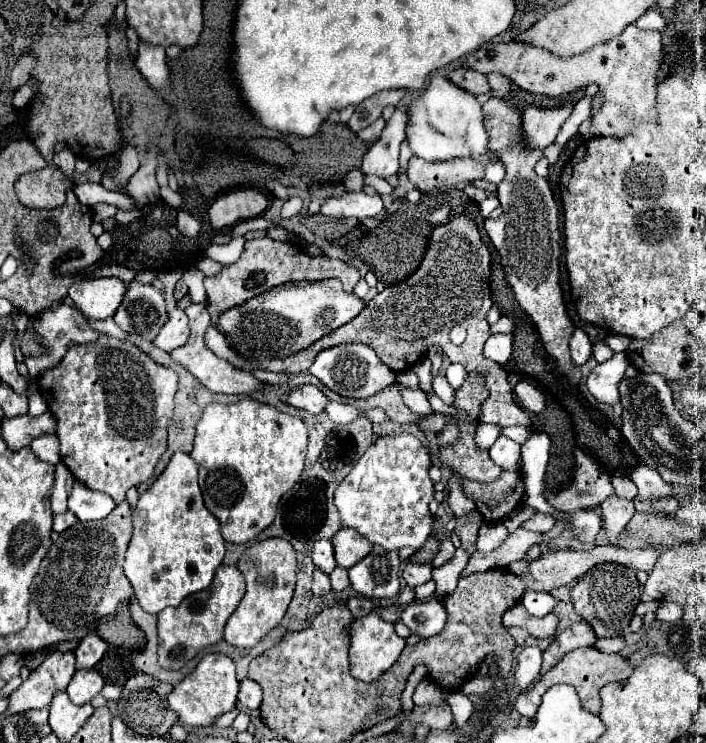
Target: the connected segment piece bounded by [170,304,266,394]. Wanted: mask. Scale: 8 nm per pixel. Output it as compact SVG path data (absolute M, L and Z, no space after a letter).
M190 304L190 306L186 308L186 314L194 314L192 326L190 326L190 338L188 338L188 342L186 342L182 348L170 352L170 358L172 358L174 362L178 362L180 366L184 366L188 372L192 372L192 374L194 374L208 390L212 390L212 392L222 392L222 394L254 394L254 392L264 390L266 384L260 382L254 374L236 368L234 364L230 364L230 362L224 360L224 358L218 358L218 356L206 346L204 334L206 334L206 328L212 324L212 322L210 322L210 314L208 314L208 310L206 310L206 304Z

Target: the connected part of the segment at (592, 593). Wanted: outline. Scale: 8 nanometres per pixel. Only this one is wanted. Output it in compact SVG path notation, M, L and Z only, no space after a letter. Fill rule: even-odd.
M608 562L594 566L594 570L588 570L570 590L570 596L576 612L592 624L598 638L614 638L628 630L628 622L632 620L634 608L640 602L640 588L636 572L632 568Z

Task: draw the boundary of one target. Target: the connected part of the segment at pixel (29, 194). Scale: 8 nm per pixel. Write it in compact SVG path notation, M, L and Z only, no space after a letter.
M52 164L40 172L30 172L14 184L18 200L26 208L58 208L66 200L66 190L70 182Z

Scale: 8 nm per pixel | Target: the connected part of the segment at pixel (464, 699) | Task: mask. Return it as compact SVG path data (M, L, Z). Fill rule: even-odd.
M462 692L452 694L448 700L450 700L450 706L452 706L452 710L454 710L454 724L456 724L456 726L464 726L464 724L468 722L470 714L474 712L472 700L470 700L466 694L462 694Z

